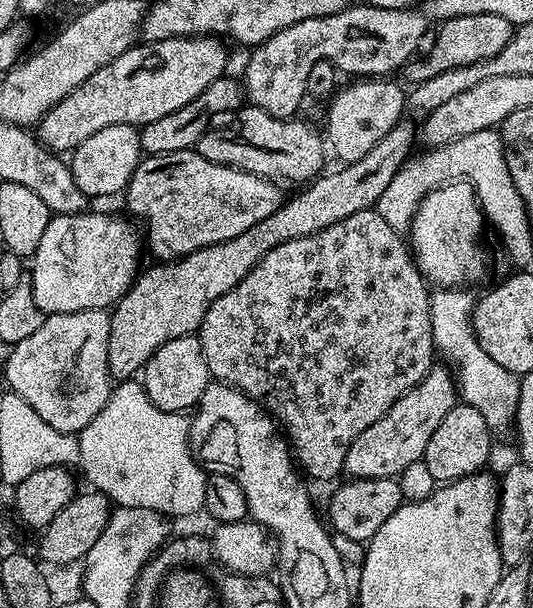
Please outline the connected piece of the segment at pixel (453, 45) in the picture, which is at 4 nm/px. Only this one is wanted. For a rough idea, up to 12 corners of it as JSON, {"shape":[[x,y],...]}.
{"shape":[[457,16],[405,66],[408,83],[484,62],[509,44],[505,16]]}

